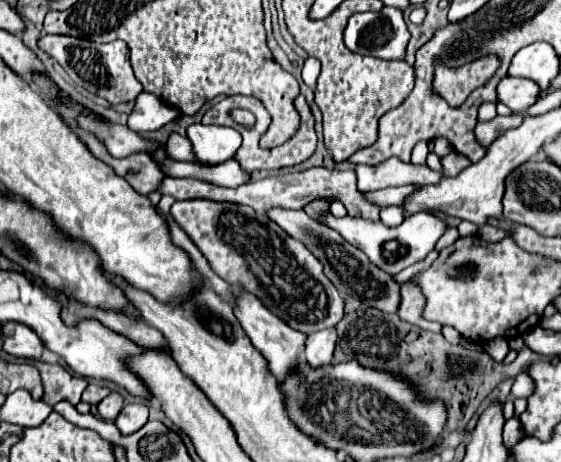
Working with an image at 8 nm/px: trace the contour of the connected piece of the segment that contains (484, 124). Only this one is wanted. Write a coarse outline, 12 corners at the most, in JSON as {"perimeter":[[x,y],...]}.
{"perimeter":[[495,117],[479,121],[475,137],[489,147],[505,129],[521,125],[521,117]]}

